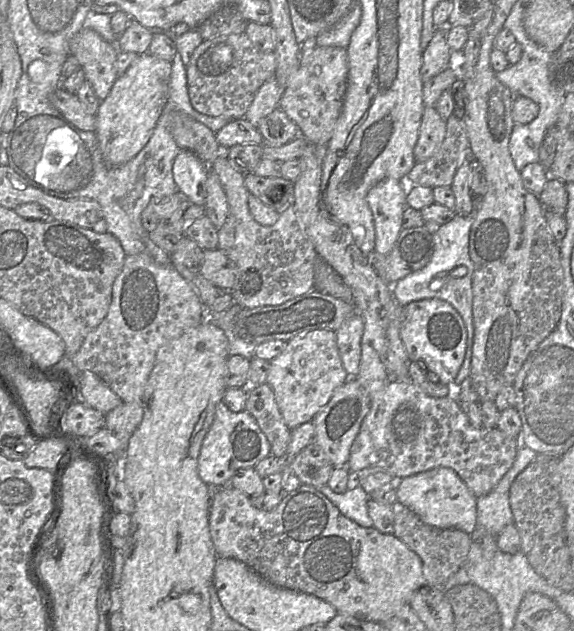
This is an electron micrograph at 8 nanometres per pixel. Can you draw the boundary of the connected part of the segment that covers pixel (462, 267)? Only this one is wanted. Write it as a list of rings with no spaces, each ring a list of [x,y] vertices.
[[[455,215],[450,222],[432,232],[434,251],[429,263],[422,269],[408,274],[392,286],[394,299],[402,306],[422,299],[441,299],[448,302],[461,316],[466,328],[466,351],[459,371],[452,383],[458,387],[469,376],[473,346],[474,326],[472,316],[472,274],[474,265],[469,255],[470,230],[474,222],[472,215]]]

